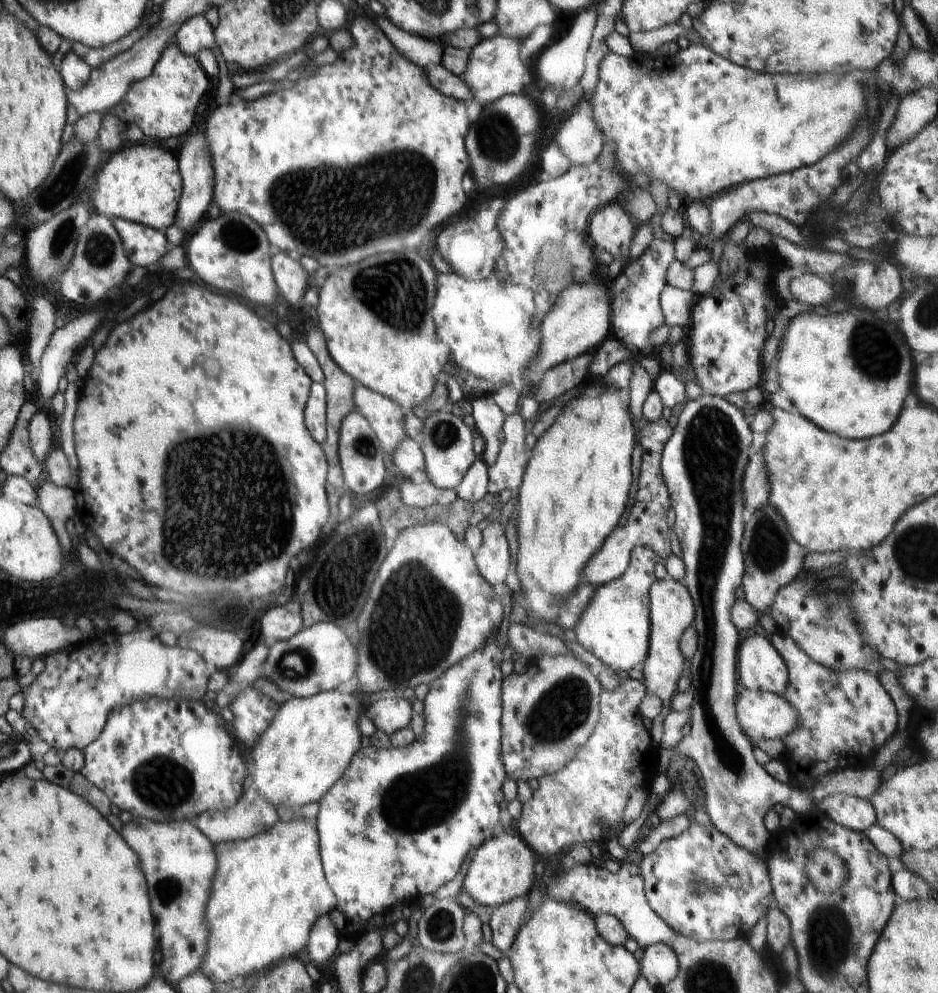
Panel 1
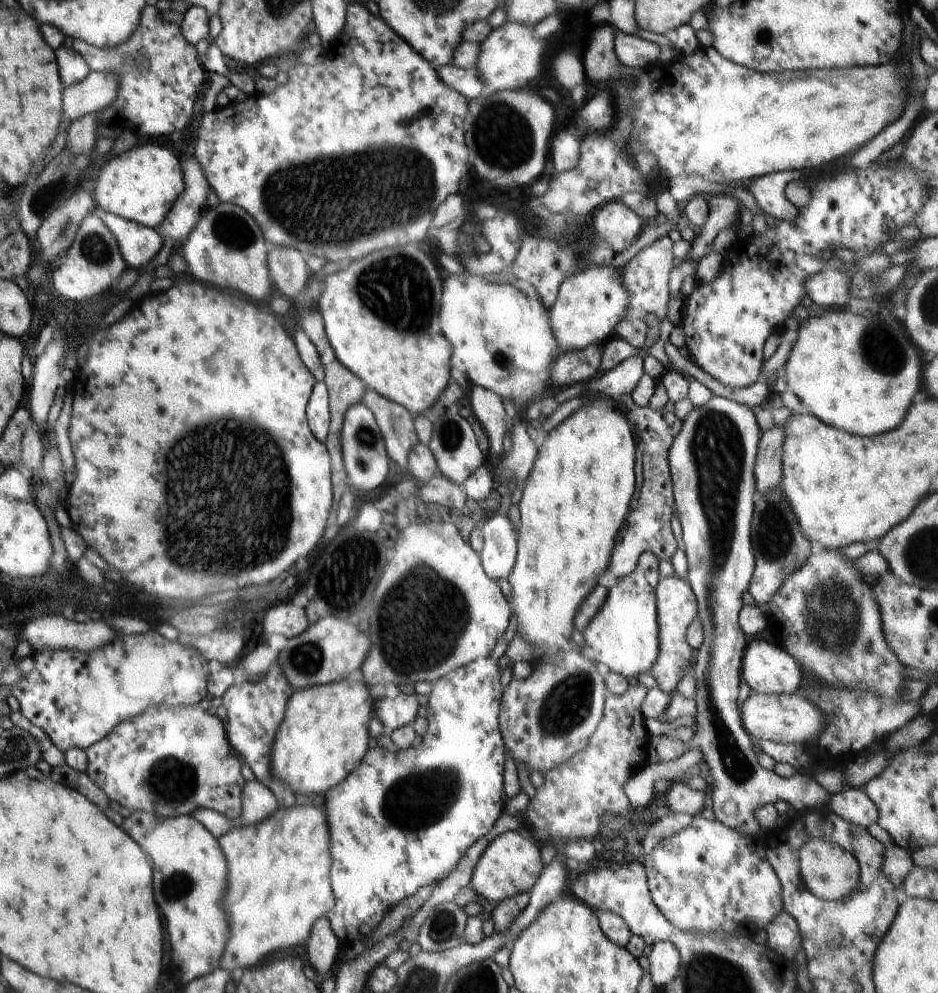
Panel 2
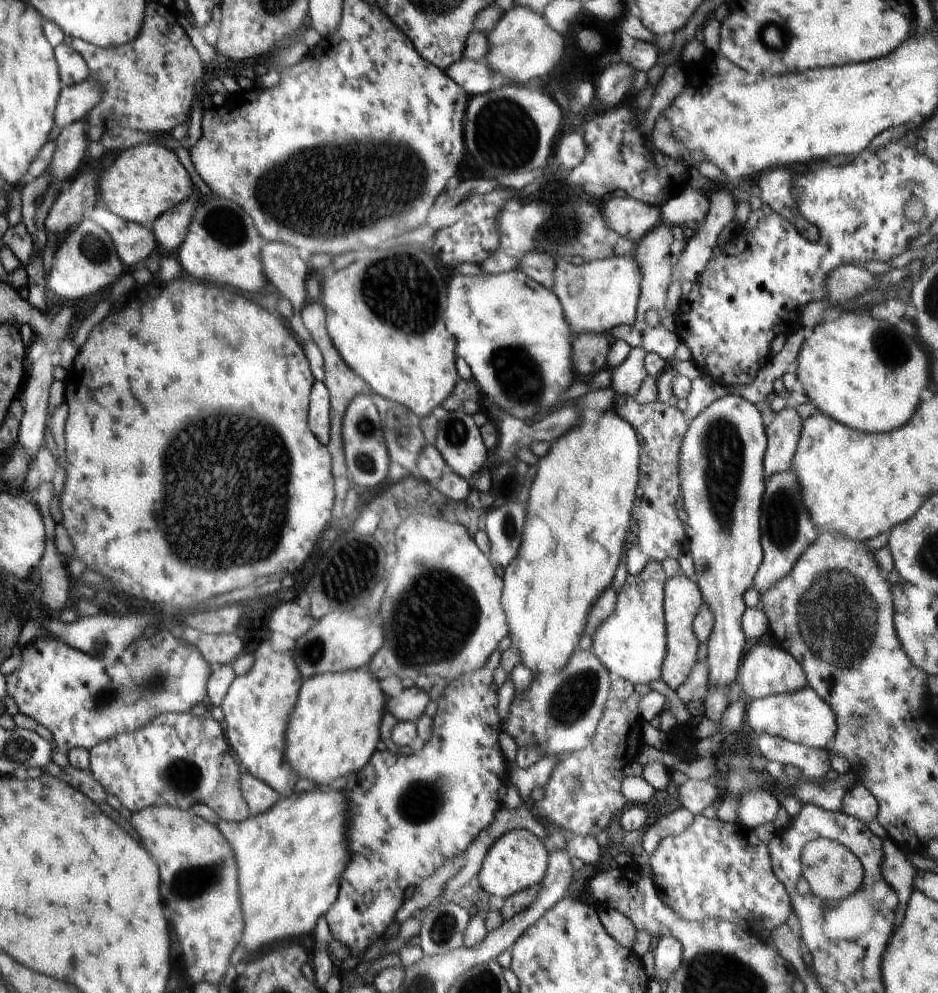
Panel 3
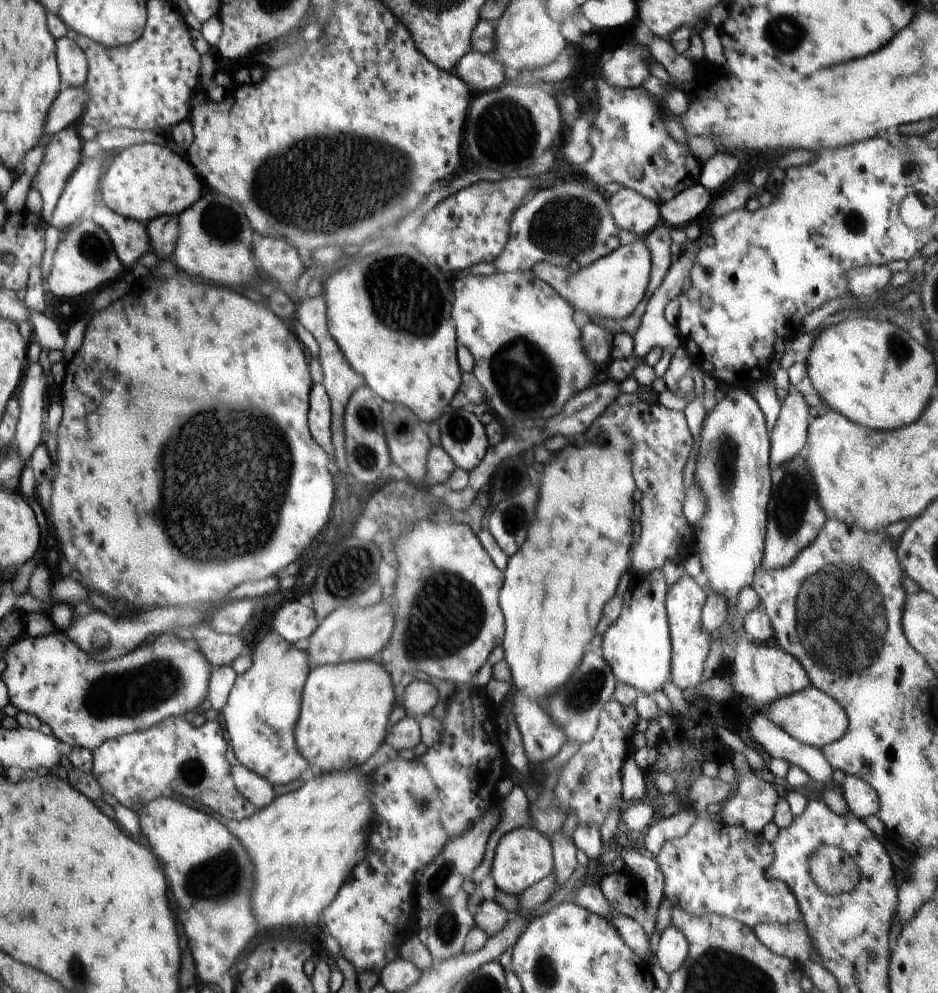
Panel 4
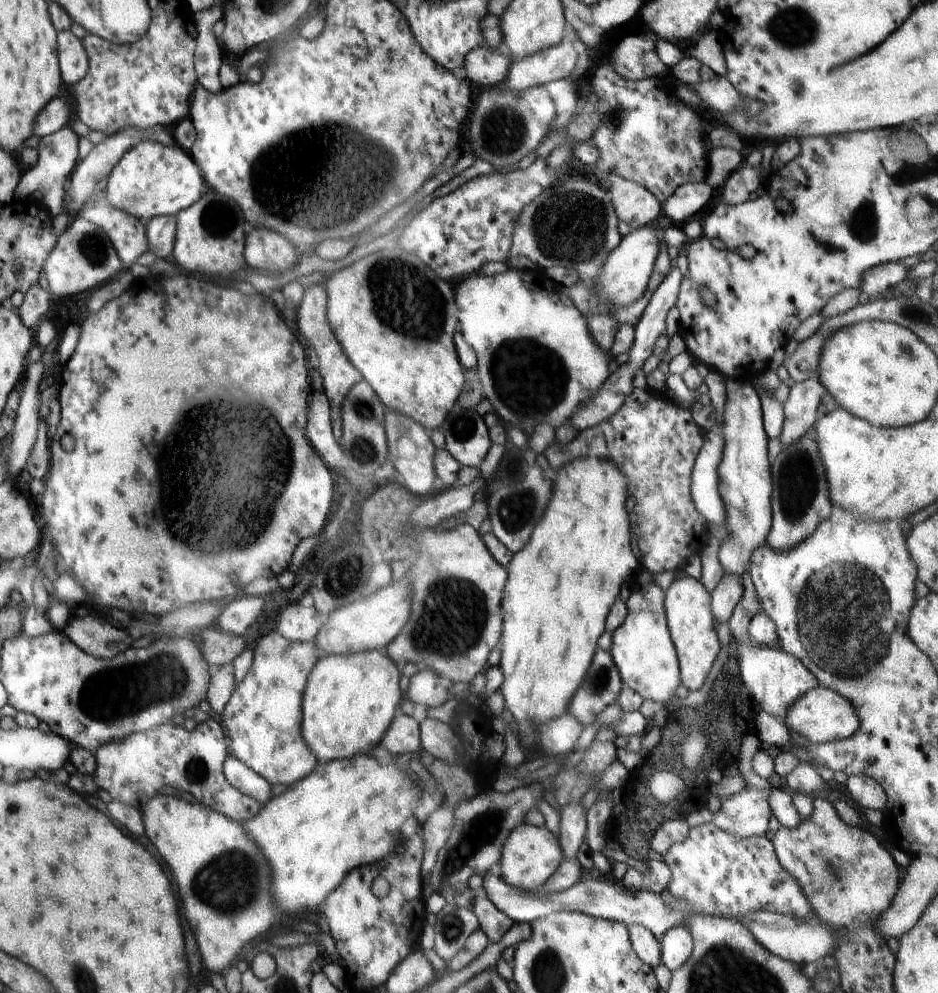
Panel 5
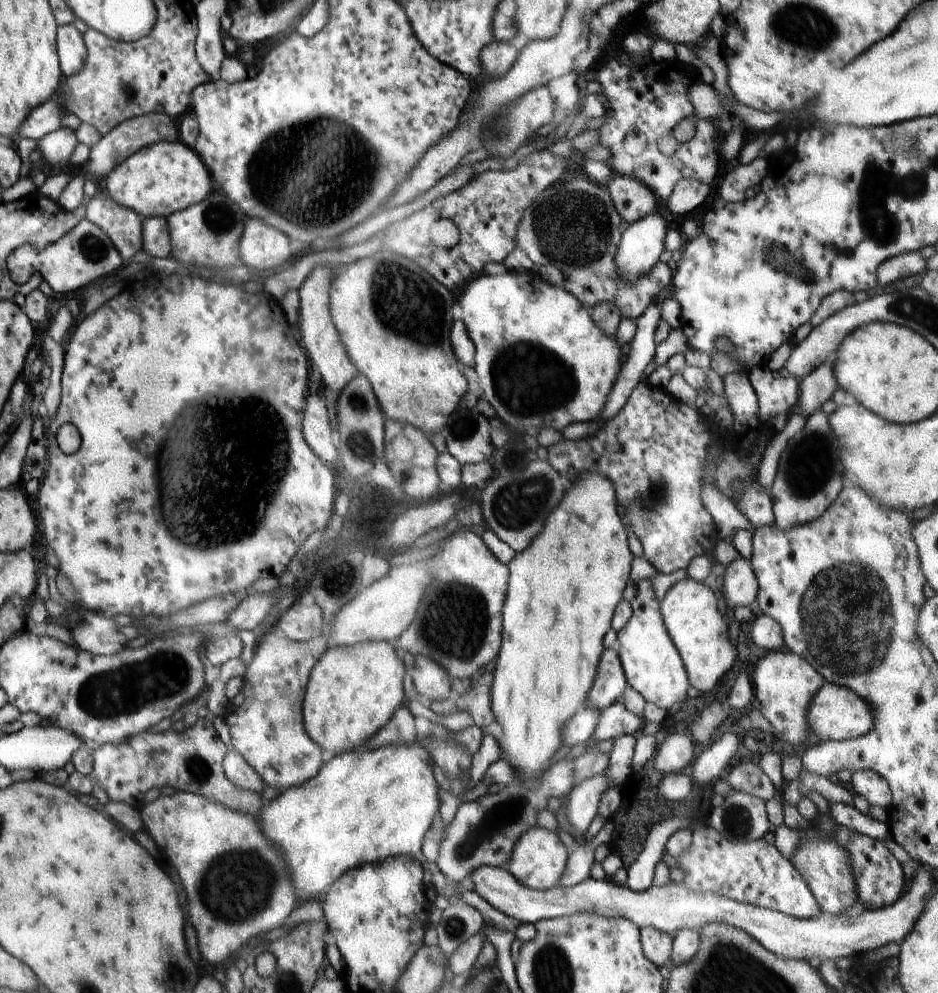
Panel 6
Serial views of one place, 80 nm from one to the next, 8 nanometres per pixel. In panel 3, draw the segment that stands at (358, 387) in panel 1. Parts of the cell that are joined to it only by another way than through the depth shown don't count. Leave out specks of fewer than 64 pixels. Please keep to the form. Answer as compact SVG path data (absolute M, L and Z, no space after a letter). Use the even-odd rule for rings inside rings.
M371 394L371 399L381 416L389 457L414 474L418 455L426 445L416 416L403 404L382 398L379 394Z

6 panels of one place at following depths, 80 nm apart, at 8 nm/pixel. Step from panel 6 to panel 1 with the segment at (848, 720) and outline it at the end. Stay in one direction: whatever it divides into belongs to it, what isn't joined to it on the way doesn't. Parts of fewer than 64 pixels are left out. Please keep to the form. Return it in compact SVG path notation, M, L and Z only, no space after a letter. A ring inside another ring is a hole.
M744 689L737 694L738 724L754 743L780 739L797 727L797 713L782 695Z

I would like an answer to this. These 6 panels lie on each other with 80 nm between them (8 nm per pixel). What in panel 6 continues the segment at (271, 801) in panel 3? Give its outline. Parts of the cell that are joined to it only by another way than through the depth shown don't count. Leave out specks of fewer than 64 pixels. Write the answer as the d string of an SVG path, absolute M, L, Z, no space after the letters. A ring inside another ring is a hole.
M234 746L228 748L228 752L223 760L223 769L226 776L234 784L237 784L238 788L242 787L262 794L261 791L266 784Z

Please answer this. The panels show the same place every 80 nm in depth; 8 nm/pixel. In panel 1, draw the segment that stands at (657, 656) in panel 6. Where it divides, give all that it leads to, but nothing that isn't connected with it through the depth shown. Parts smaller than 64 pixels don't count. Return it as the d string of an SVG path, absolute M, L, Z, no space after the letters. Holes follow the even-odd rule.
M637 546L631 552L629 566L621 577L595 585L588 604L572 628L580 646L594 654L606 667L628 672L631 668L641 668L645 656L649 655L649 588L656 579L654 565L658 562L663 562L662 558L651 548Z

